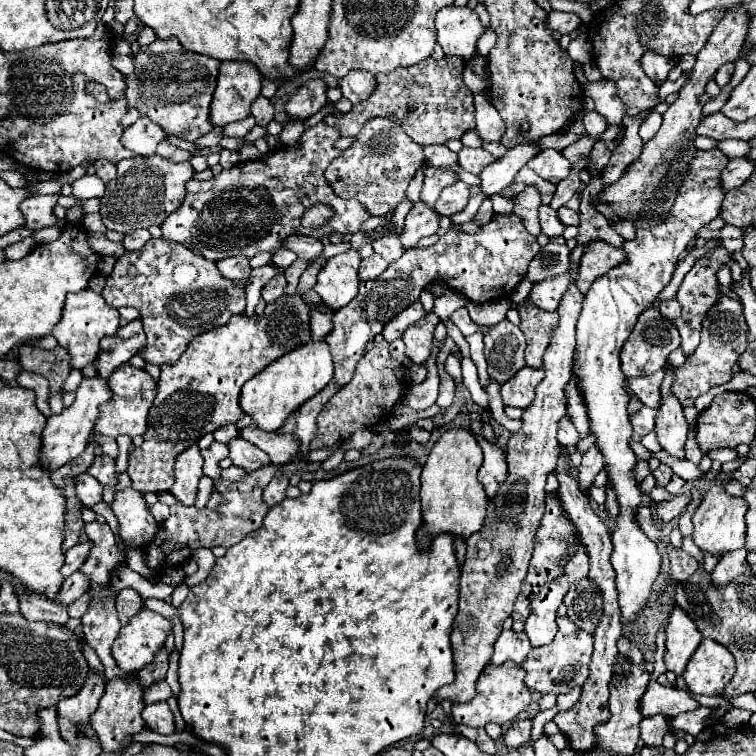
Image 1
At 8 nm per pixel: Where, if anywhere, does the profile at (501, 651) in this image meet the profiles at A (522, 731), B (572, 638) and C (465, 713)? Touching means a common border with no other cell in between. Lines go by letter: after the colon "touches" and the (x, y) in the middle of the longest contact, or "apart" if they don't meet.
A: apart
B: touches (527, 656)
C: touches (506, 663)

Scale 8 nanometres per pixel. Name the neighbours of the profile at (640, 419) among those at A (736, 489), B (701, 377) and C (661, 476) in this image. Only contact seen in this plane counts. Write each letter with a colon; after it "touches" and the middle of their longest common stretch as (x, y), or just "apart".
A: apart
B: apart
C: apart

